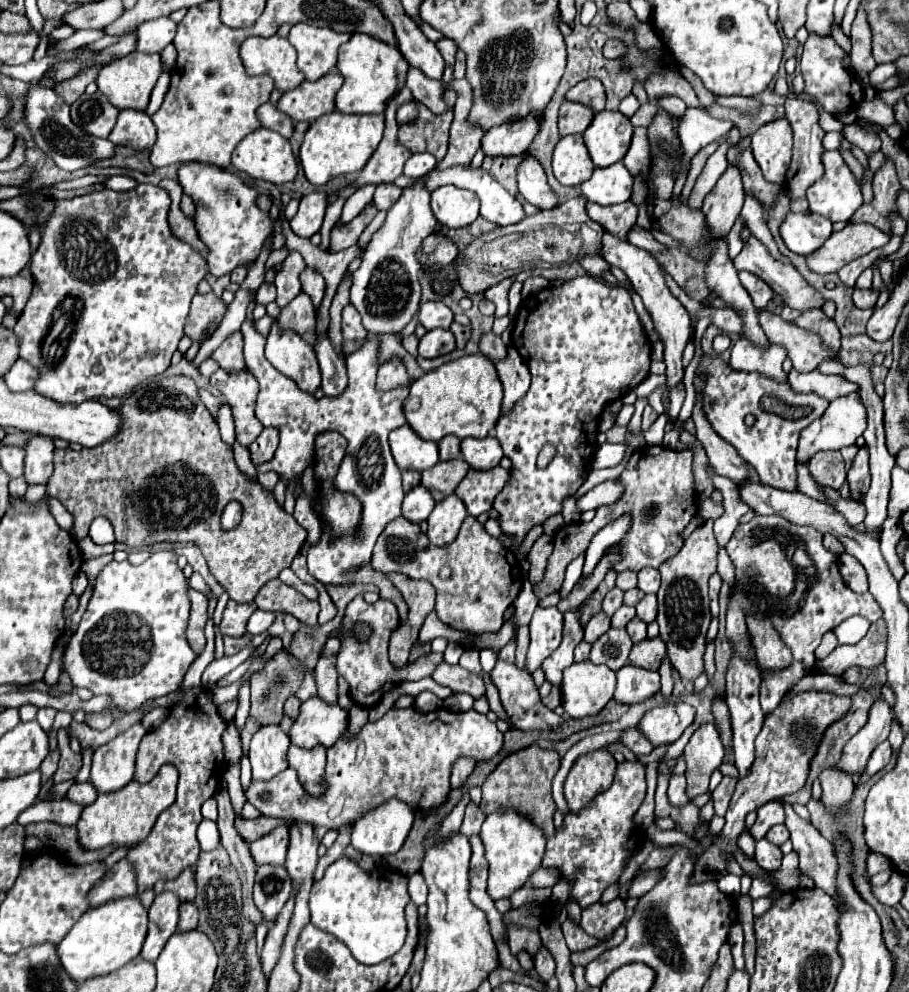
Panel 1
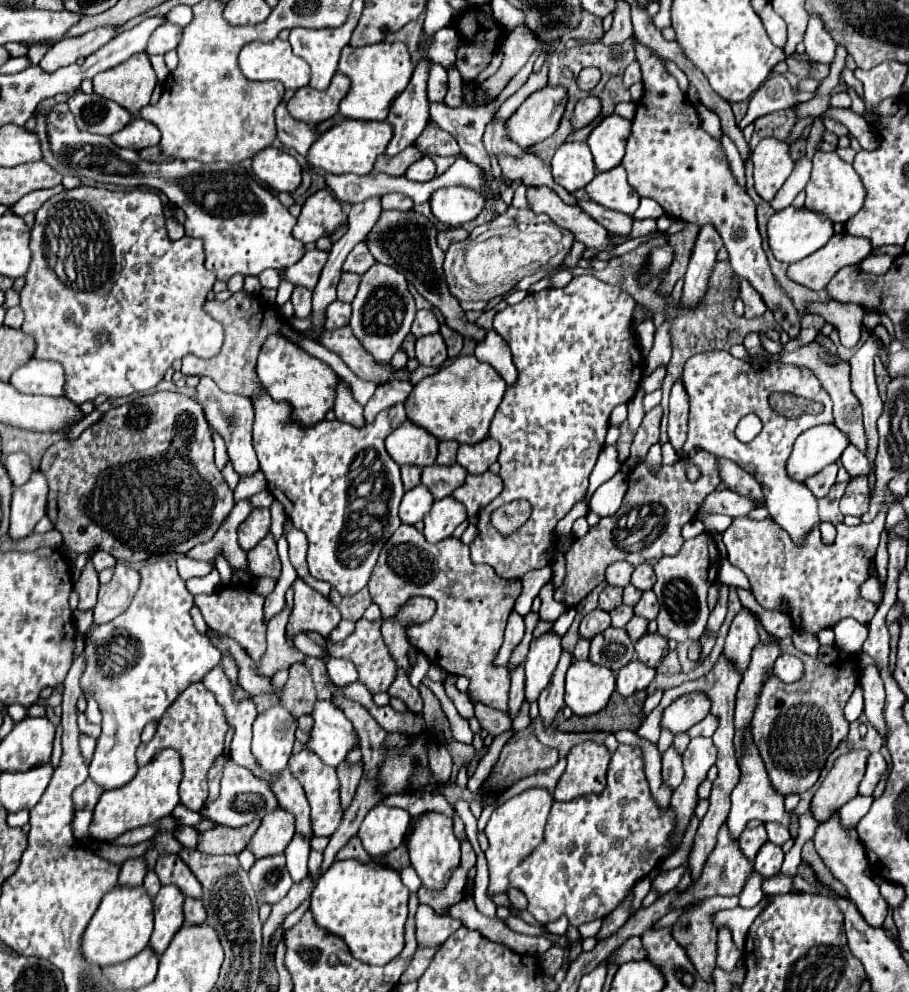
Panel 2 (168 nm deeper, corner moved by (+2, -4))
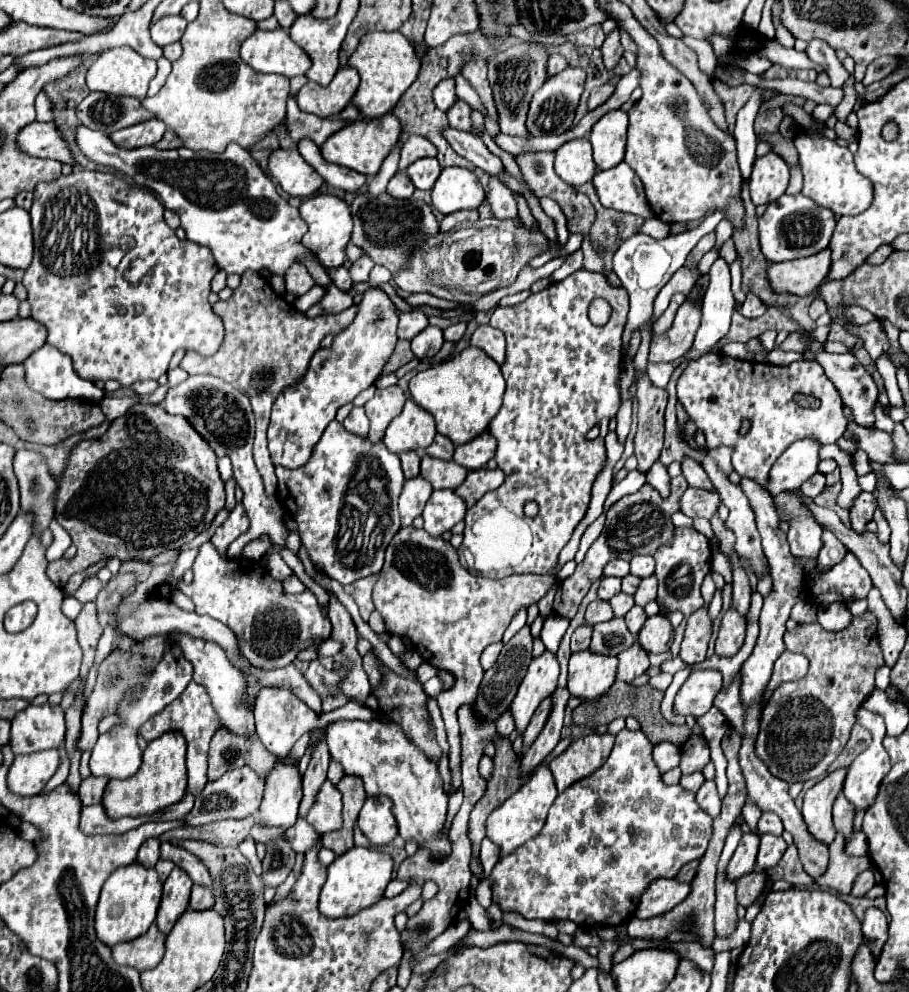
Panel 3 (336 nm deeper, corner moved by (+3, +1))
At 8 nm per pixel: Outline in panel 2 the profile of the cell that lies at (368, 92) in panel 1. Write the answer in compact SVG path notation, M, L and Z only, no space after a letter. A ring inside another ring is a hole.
M378 42L370 46L344 46L338 70L350 78L350 90L340 102L340 114L352 120L386 120L394 98L408 86L414 72L414 64L408 48L394 42Z

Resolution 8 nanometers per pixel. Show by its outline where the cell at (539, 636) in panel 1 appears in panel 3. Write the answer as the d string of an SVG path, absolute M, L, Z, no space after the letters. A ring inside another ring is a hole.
M545 651L541 657L531 661L527 675L521 681L519 691L509 709L515 721L515 731L519 735L525 733L539 703L557 689L557 677L559 677L559 663L553 653Z

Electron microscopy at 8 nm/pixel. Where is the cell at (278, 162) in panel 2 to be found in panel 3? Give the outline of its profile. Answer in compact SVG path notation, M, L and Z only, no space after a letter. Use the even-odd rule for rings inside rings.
M297 149L273 151L269 157L269 175L283 187L283 191L301 199L315 195L325 183Z

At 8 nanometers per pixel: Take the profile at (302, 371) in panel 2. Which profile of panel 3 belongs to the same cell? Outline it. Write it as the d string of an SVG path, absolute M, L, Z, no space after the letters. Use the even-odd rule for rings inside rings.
M367 289L363 293L355 321L333 339L329 349L319 349L313 355L301 383L285 389L277 397L269 423L269 453L273 465L297 469L311 459L313 447L325 427L335 419L339 407L351 403L381 375L397 343L397 321L395 305L381 289Z

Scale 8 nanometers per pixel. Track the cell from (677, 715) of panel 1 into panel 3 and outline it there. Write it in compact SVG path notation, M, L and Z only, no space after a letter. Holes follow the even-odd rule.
M717 669L693 671L675 697L677 713L693 717L705 715L711 709L713 699L721 691L721 687L723 679Z

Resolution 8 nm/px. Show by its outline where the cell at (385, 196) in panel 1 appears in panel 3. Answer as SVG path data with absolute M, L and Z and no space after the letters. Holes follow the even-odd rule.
M397 171L395 177L391 177L391 181L387 185L387 193L395 199L409 199L413 195L413 191L415 191L415 187L405 171Z

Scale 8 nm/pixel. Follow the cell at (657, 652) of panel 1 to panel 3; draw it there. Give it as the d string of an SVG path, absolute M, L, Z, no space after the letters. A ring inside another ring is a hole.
M655 615L649 617L643 625L643 629L639 631L637 639L643 645L645 651L649 653L663 653L669 649L669 641L673 635L673 627L669 623L669 619L665 615Z

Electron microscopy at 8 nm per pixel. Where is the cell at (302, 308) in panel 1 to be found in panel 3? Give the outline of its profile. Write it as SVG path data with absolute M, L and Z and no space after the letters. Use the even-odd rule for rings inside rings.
M301 263L291 265L291 269L287 269L285 283L287 283L287 291L295 293L295 295L303 295L315 285L315 281L311 279L311 275L307 273L307 269Z

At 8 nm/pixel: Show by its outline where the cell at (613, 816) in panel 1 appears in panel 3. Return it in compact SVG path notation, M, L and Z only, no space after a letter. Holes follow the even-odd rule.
M623 729L621 733L617 733L617 741L615 741L615 747L609 755L609 759L599 767L599 771L595 771L593 775L589 777L583 777L579 781L575 781L571 787L567 787L557 799L555 803L551 805L549 809L549 817L547 817L547 823L543 825L543 829L539 831L539 835L535 835L531 841L527 841L525 845L521 845L519 849L515 849L513 853L509 853L507 857L499 859L497 865L493 867L491 871L491 891L493 891L493 903L497 903L501 907L503 913L507 911L513 911L513 913L519 913L521 917L525 919L543 919L543 921L563 921L563 919L569 919L573 923L577 923L579 927L583 929L593 929L593 925L609 925L609 927L617 927L621 923L627 923L637 905L639 905L639 899L641 895L645 893L645 889L651 885L651 881L655 879L661 879L661 877L667 877L667 879L673 879L675 873L679 873L679 869L689 863L689 861L695 861L699 857L703 857L705 849L707 849L707 843L711 839L711 825L713 825L713 817L707 815L695 801L695 793L683 789L681 785L665 785L663 779L661 779L661 773L653 761L653 745L651 741L647 741L647 737L641 733L641 731L629 731L629 729Z

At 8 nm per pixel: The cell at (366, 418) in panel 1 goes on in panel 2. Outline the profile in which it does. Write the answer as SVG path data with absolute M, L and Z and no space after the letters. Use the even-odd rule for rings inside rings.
M262 386L254 394L252 404L252 434L260 468L268 480L268 490L282 502L286 516L308 536L310 574L316 580L332 584L342 596L356 594L368 584L382 546L402 524L398 518L398 506L404 496L400 466L388 456L384 440L406 420L404 404L382 410L374 422L366 422L362 428L340 420L300 426L300 422L292 418L292 406L272 400ZM364 470L368 470L364 482L370 482L370 488L358 496L356 484L352 486L352 482L358 480L350 472Z

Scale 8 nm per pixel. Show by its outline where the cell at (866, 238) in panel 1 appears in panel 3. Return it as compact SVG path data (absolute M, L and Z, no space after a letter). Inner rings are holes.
M825 249L813 257L769 265L767 279L773 285L771 289L775 293L811 295L827 277L829 267L831 267L831 253L829 249Z

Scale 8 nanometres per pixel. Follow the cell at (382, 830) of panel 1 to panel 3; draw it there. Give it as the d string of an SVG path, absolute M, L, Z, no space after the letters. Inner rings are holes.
M387 795L369 797L359 813L359 827L373 845L387 845L397 835L397 821Z

